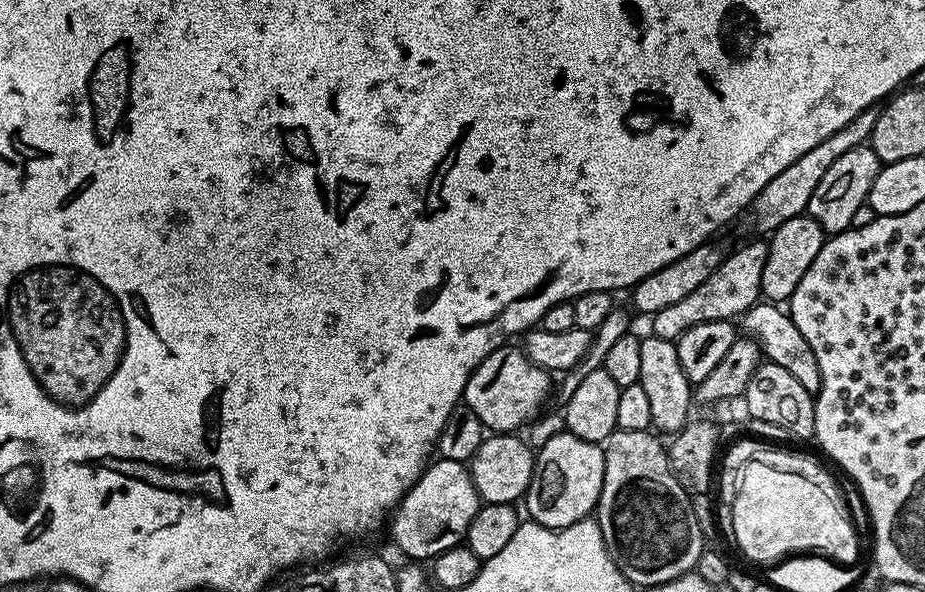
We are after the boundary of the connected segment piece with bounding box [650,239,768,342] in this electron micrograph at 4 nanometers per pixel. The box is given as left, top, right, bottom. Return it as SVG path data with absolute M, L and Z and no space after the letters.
M763 239L760 240L742 245L737 252L729 251L723 262L710 274L710 278L706 278L706 282L698 286L698 290L686 294L686 298L681 298L679 302L674 302L674 306L666 306L666 310L655 312L651 317L651 335L675 342L682 334L686 334L686 330L690 330L690 326L698 326L702 322L732 320L747 312L762 296L760 283L762 269L766 266L768 245Z

